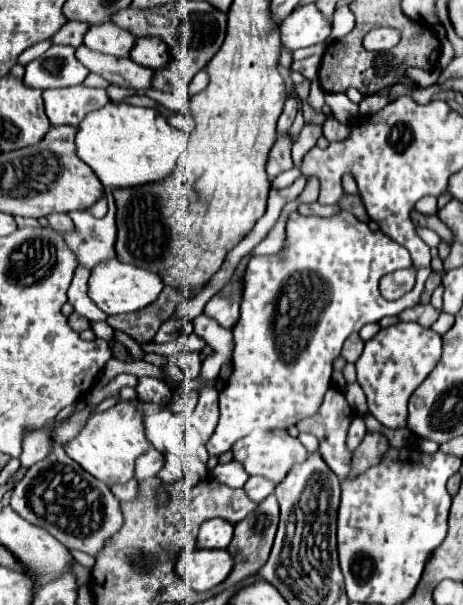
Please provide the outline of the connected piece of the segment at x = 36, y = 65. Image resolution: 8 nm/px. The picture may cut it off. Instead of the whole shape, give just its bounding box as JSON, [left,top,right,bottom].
[23,45,89,89]

